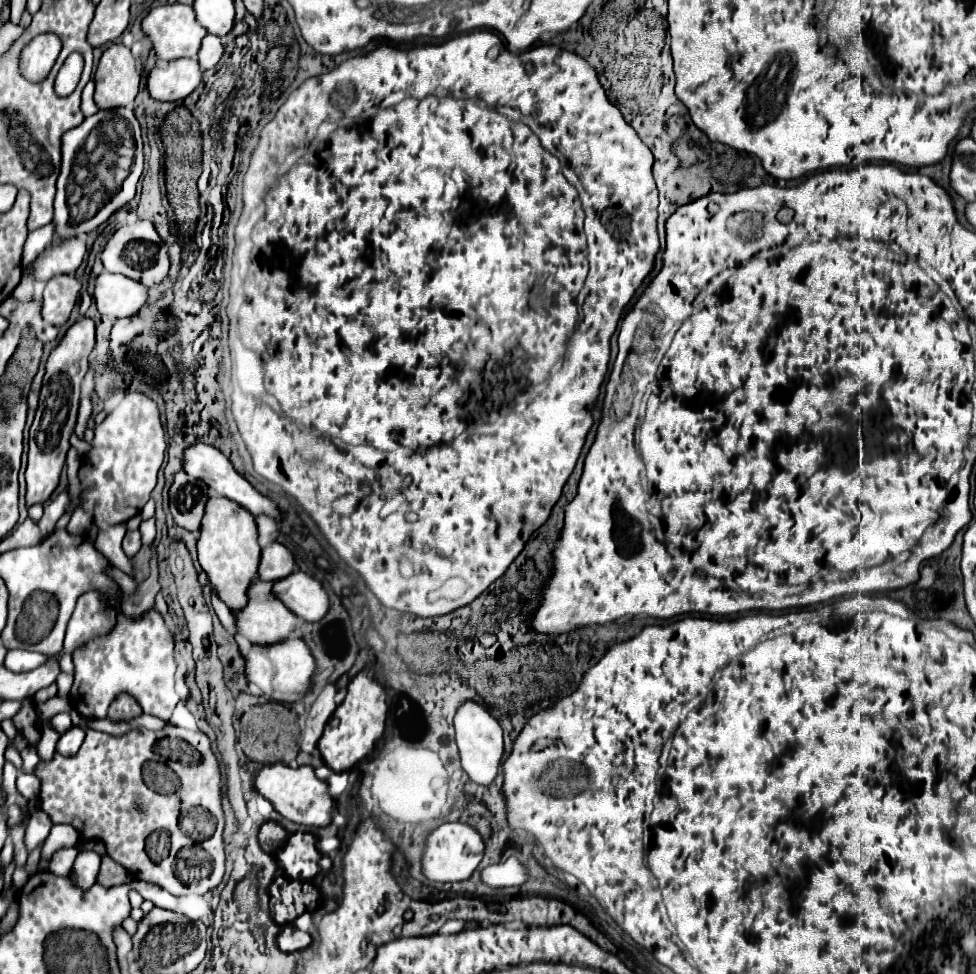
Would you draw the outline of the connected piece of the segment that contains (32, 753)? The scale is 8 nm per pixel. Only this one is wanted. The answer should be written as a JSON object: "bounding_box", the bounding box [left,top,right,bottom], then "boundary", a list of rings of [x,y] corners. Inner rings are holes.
{"bounding_box":[20,746,40,773],"boundary":[[[32,746],[26,747],[20,752],[23,761],[22,773],[33,773],[36,765],[39,763],[40,758],[36,752],[36,748]]]}

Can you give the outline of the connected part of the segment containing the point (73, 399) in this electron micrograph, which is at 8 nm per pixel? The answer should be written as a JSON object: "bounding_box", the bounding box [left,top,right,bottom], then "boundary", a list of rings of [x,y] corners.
{"bounding_box":[26,316,94,506],"boundary":[[[84,316],[66,330],[64,338],[50,352],[46,360],[46,374],[40,388],[40,402],[38,402],[36,418],[30,428],[30,452],[28,452],[28,468],[26,468],[28,506],[36,502],[44,504],[58,486],[60,472],[66,464],[66,452],[70,448],[70,436],[74,434],[74,426],[76,426],[80,386],[84,374],[88,372],[88,356],[92,348],[94,348],[94,320]]]}

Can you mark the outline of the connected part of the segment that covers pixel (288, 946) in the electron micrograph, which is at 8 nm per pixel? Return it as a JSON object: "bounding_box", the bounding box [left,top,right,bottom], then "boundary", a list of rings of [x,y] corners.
{"bounding_box":[276,926,312,952],"boundary":[[[284,926],[280,930],[276,942],[282,952],[298,952],[298,950],[304,950],[312,944],[312,936],[308,932],[294,928],[294,926]]]}

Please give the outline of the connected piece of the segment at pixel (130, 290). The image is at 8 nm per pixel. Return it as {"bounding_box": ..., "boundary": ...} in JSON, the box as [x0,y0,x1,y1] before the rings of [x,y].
{"bounding_box":[94,272,148,318],"boundary":[[[102,272],[96,280],[94,302],[108,318],[132,318],[148,300],[148,288],[120,274]]]}

